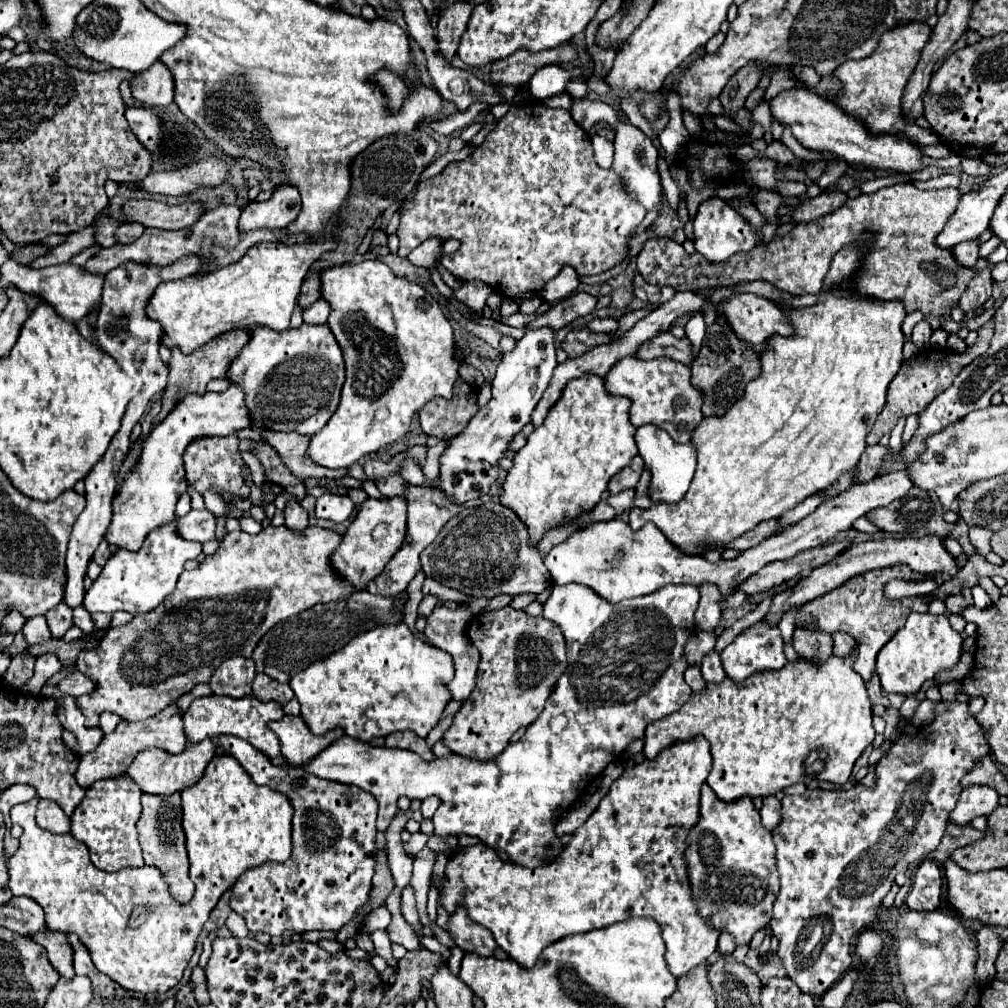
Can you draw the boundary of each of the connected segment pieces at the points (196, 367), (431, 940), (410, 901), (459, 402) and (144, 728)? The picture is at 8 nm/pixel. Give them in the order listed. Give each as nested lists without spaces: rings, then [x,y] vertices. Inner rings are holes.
[[[230,330],[230,334],[220,334],[218,338],[212,338],[206,346],[200,346],[198,350],[194,350],[194,354],[182,354],[182,350],[172,348],[172,360],[168,364],[168,368],[170,368],[168,386],[166,386],[166,392],[164,392],[164,398],[162,398],[162,410],[154,418],[154,426],[160,424],[176,408],[176,404],[184,396],[188,396],[188,394],[204,394],[206,384],[210,380],[228,376],[232,360],[246,346],[246,342],[248,342],[246,330]]]
[[[423,936],[422,944],[424,948],[429,949],[432,952],[442,954],[445,960],[450,957],[450,949],[441,944],[435,937]]]
[[[406,886],[404,892],[402,892],[402,914],[404,914],[404,918],[408,920],[408,924],[412,924],[412,928],[416,930],[416,934],[418,934],[418,938],[420,938],[420,932],[418,932],[420,920],[418,920],[418,912],[416,912],[416,900],[414,900],[414,890],[412,890],[412,886]]]
[[[462,378],[456,380],[454,396],[450,400],[434,398],[418,412],[422,430],[436,438],[456,436],[462,432],[462,426],[466,426],[466,422],[470,422],[470,418],[478,412],[476,398],[476,390],[470,384],[466,384]]]
[[[172,702],[170,706],[166,706],[166,710],[146,718],[144,722],[122,720],[112,734],[106,734],[102,738],[102,742],[98,744],[98,750],[80,758],[80,766],[76,770],[78,784],[84,788],[90,788],[100,778],[124,774],[126,768],[130,766],[130,762],[136,758],[136,754],[148,746],[158,746],[172,754],[180,754],[186,748],[186,734],[182,728],[182,712],[178,710],[178,702]]]

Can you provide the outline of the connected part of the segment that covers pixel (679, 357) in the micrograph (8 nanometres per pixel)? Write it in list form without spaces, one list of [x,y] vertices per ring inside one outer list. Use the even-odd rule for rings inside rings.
[[[662,332],[650,342],[644,342],[644,346],[638,350],[636,358],[642,360],[654,360],[654,358],[670,358],[676,362],[682,362],[686,366],[692,366],[696,360],[692,352],[692,342],[684,338],[674,338],[670,332]]]

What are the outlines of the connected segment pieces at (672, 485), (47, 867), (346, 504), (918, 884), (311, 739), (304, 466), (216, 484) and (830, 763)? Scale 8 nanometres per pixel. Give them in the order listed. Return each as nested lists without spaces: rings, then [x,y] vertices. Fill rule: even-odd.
[[[640,426],[636,430],[636,444],[640,450],[640,456],[644,460],[644,464],[650,468],[652,472],[652,486],[650,486],[650,498],[652,500],[662,500],[662,502],[678,502],[680,498],[684,498],[684,494],[688,492],[688,486],[694,478],[694,470],[696,470],[696,452],[690,444],[678,444],[670,438],[670,434],[666,434],[666,430],[658,428],[658,426]]]
[[[218,754],[208,764],[204,776],[190,788],[182,790],[182,826],[186,832],[186,846],[190,856],[190,878],[196,884],[192,902],[172,902],[168,886],[162,882],[160,870],[144,865],[140,868],[127,867],[118,872],[98,870],[88,856],[88,848],[72,834],[52,834],[40,828],[34,820],[34,800],[18,804],[10,810],[12,824],[20,824],[24,834],[20,836],[20,848],[10,858],[10,890],[14,896],[28,896],[36,900],[46,914],[46,928],[54,932],[74,932],[80,942],[88,948],[94,966],[118,982],[122,988],[140,994],[164,994],[174,988],[196,946],[196,938],[202,932],[212,908],[220,896],[234,886],[236,878],[252,866],[260,866],[268,860],[286,862],[292,854],[292,816],[294,808],[290,800],[268,786],[258,786],[240,763],[230,754]],[[148,904],[150,914],[146,924],[138,928],[128,926],[128,916],[134,906]]]
[[[324,494],[316,500],[316,516],[328,518],[334,522],[344,522],[354,510],[354,504],[348,496],[336,496],[336,494]]]
[[[924,860],[914,872],[914,884],[906,896],[906,906],[910,910],[936,910],[942,896],[942,870],[936,862]]]
[[[286,716],[282,720],[270,722],[270,730],[280,738],[282,744],[282,754],[286,754],[286,760],[290,764],[306,764],[312,758],[316,758],[318,752],[326,750],[332,742],[344,736],[344,730],[330,730],[324,736],[314,736],[302,716]]]
[[[258,430],[258,434],[262,434],[264,440],[278,450],[284,464],[292,470],[292,474],[298,480],[306,480],[308,476],[314,476],[314,478],[324,476],[329,479],[348,476],[348,468],[328,469],[306,458],[306,450],[312,436],[304,436],[298,432],[274,432],[274,430]]]
[[[236,434],[222,436],[222,438],[198,438],[192,442],[184,454],[184,468],[186,468],[186,480],[202,494],[204,490],[214,490],[218,494],[222,492],[234,492],[240,496],[248,496],[248,488],[242,480],[242,466],[244,460],[238,450],[238,438]]]
[[[854,642],[852,652],[844,658],[832,654],[820,664],[798,658],[794,662],[788,662],[782,670],[752,674],[738,684],[730,678],[724,678],[722,684],[706,684],[702,692],[696,692],[688,698],[686,706],[682,706],[678,714],[672,714],[670,718],[660,718],[658,722],[652,722],[648,726],[644,740],[646,758],[652,760],[668,744],[694,738],[696,732],[700,732],[710,742],[710,752],[714,760],[706,782],[724,802],[736,800],[740,796],[770,796],[796,782],[808,784],[808,780],[814,778],[842,786],[850,780],[854,762],[874,742],[876,736],[872,726],[872,704],[868,700],[864,680],[852,668],[856,650],[858,642]]]

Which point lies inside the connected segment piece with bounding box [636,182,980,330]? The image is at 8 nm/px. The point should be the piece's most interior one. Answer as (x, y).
(903, 263)

